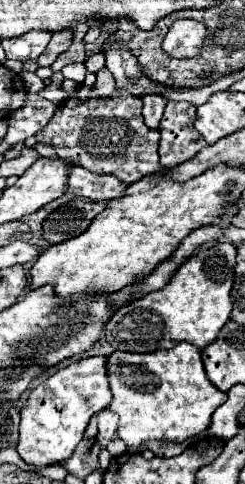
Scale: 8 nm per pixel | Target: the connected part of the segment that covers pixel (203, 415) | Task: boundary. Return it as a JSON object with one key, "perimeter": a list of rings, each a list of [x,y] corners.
{"perimeter":[[[182,341],[170,351],[156,351],[156,353],[114,351],[108,357],[108,371],[110,371],[110,389],[114,395],[108,409],[120,417],[118,437],[130,447],[130,451],[136,451],[136,447],[142,445],[144,441],[160,439],[160,441],[182,443],[188,437],[202,433],[210,425],[212,413],[226,401],[226,393],[216,389],[206,377],[200,359],[200,349],[194,347],[192,343]]]}

